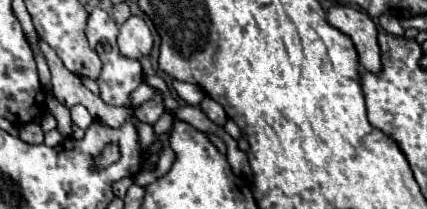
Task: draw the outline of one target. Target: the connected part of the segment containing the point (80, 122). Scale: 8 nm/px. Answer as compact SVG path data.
M80 104L72 106L72 108L70 108L70 112L72 112L72 120L74 120L74 124L76 124L76 126L80 126L82 130L86 130L86 128L94 122L94 118L90 116L90 112L88 112L84 106L80 106Z

